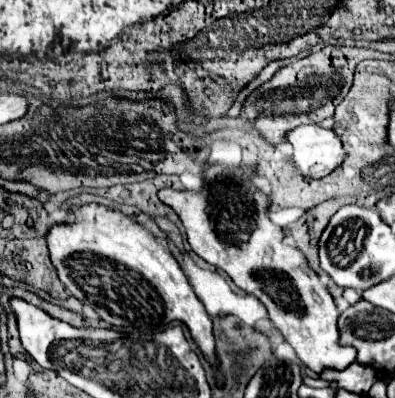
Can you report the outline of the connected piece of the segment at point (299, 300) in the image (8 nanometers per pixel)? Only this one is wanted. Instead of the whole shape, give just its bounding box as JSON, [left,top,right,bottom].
[160,164,356,374]

